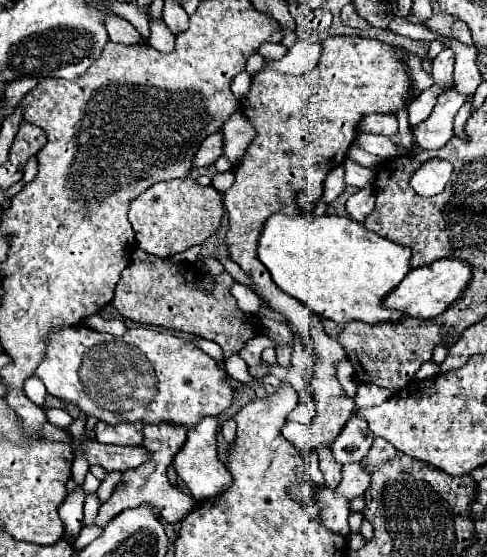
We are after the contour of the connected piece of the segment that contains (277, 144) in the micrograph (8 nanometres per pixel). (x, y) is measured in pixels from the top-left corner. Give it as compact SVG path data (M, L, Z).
M331 35L327 37L323 43L323 51L321 51L321 59L317 63L317 67L313 71L309 71L307 75L285 75L279 73L271 67L271 61L267 61L263 65L263 69L259 73L253 75L251 79L251 89L245 95L243 103L241 103L241 111L245 113L245 117L251 121L253 129L255 129L255 139L251 141L251 145L247 147L247 153L242 160L240 166L235 169L235 181L223 197L227 215L229 215L229 231L225 235L225 245L229 251L229 257L251 277L253 285L255 285L255 293L277 313L281 313L287 323L291 323L293 331L297 335L309 337L313 341L315 353L317 353L317 363L315 363L315 375L309 381L309 385L313 387L313 395L315 395L315 405L317 405L317 415L311 423L311 443L309 447L317 449L323 443L333 443L333 439L337 437L337 431L341 431L341 427L347 423L347 419L353 413L355 403L343 393L341 385L337 383L335 377L335 365L343 359L347 359L345 349L325 333L321 317L313 315L303 303L299 303L297 299L289 297L287 293L283 293L271 279L269 271L265 271L265 265L257 259L257 239L261 233L261 227L265 223L265 219L277 211L285 213L285 215L295 215L301 213L301 209L297 209L293 197L297 191L311 191L311 197L317 199L323 189L321 183L325 181L327 173L341 165L345 161L347 149L355 139L355 129L357 123L363 115L367 113L395 113L401 105L405 105L405 101L411 99L411 83L407 77L407 69L401 63L401 49L393 49L387 43L381 43L377 39L367 39L367 37L359 37L359 35Z

